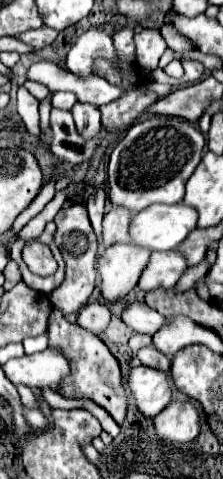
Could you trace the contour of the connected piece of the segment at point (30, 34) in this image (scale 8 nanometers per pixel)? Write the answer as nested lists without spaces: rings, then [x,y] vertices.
[[[42,26],[42,28],[38,28],[38,30],[28,30],[28,32],[20,34],[18,38],[20,38],[22,42],[34,46],[36,50],[40,50],[40,48],[52,44],[52,42],[56,40],[56,36],[58,36],[56,30],[52,30],[52,28],[48,28],[48,26]]]

